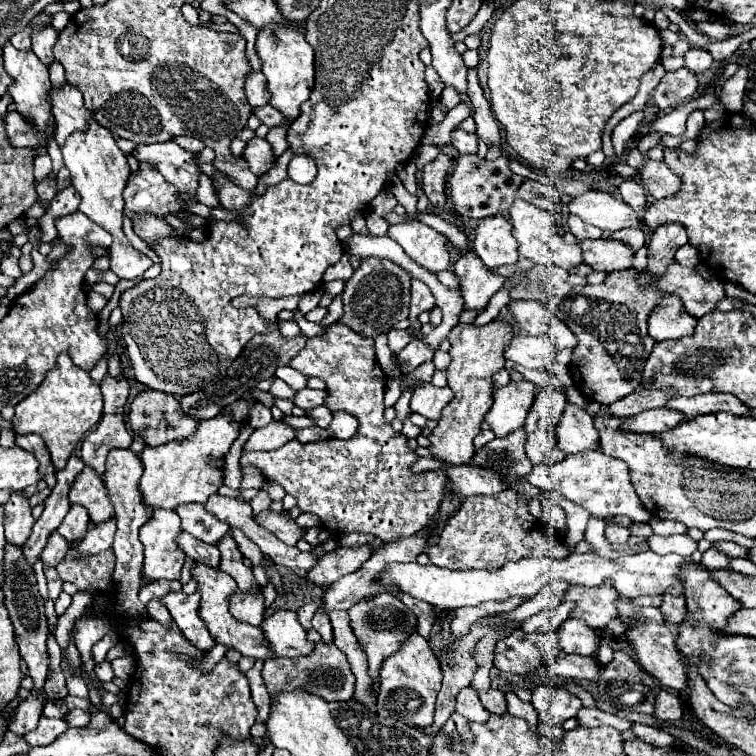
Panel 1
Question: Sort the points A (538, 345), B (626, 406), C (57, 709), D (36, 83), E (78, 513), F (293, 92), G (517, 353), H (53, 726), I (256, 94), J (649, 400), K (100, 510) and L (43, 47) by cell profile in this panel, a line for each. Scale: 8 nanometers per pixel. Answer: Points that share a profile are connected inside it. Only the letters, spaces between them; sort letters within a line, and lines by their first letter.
A G
B J
C
D
E
F
H
I
K
L

